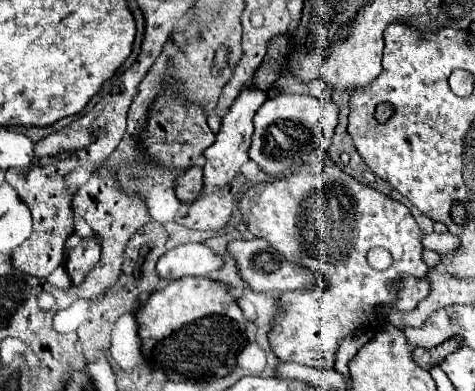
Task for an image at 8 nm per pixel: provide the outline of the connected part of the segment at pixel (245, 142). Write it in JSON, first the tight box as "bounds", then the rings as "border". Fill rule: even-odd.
{"bounds":[203,88,267,188],"border":[[[243,88],[243,92],[239,94],[239,98],[235,98],[231,110],[227,112],[227,116],[221,122],[221,130],[215,138],[215,142],[205,150],[205,166],[203,166],[203,184],[205,188],[225,188],[229,186],[237,176],[241,166],[249,160],[247,158],[247,150],[251,146],[251,134],[253,134],[253,116],[259,110],[259,106],[267,100],[265,92],[259,92],[255,88]]]}

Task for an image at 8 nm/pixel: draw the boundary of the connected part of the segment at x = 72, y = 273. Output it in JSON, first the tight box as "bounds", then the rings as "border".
{"bounds":[65,236,99,286],"border":[[[93,236],[89,240],[81,240],[81,244],[69,254],[65,268],[73,286],[79,286],[85,280],[87,272],[99,262],[99,252],[99,242]]]}

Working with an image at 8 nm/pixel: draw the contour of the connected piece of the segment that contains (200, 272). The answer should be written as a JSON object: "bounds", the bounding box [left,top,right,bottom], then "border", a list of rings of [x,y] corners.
{"bounds":[157,244,223,280],"border":[[[185,244],[163,254],[157,262],[157,274],[163,280],[175,280],[183,276],[207,278],[223,264],[223,258],[215,256],[205,244]]]}

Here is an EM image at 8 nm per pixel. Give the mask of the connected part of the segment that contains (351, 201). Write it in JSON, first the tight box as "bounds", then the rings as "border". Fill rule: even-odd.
{"bounds":[239,156,429,370],"border":[[[329,156],[315,164],[303,164],[287,178],[263,182],[247,190],[239,202],[239,210],[253,236],[265,238],[289,262],[307,268],[327,282],[325,290],[279,294],[279,312],[273,318],[267,338],[281,362],[333,370],[335,352],[347,334],[383,324],[377,308],[385,308],[397,300],[399,278],[423,278],[429,270],[421,258],[421,230],[409,208],[357,182],[335,166]],[[377,246],[389,250],[393,256],[393,266],[383,272],[367,264],[367,252]]]}

